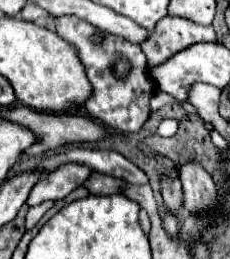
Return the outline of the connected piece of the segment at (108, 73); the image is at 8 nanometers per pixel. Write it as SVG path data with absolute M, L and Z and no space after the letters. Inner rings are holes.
M55 17L55 31L77 47L77 53L87 69L87 77L93 85L93 95L87 101L89 117L97 119L99 123L103 123L105 127L111 127L115 131L137 133L143 127L143 123L149 119L149 97L155 91L141 47L137 43L131 43L117 35L109 35L77 17ZM93 37L99 37L101 41L97 43L97 41L93 41ZM119 57L125 57L131 63L131 71L129 71L127 79L123 79L123 81L113 75L113 63Z

